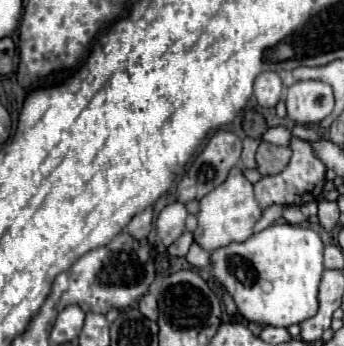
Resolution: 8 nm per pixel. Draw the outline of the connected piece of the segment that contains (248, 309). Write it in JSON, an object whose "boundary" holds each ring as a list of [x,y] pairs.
{"boundary":[[[275,223],[243,243],[211,253],[215,279],[235,299],[239,313],[253,323],[289,327],[313,317],[319,309],[319,281],[323,267],[323,241],[311,227]]]}

